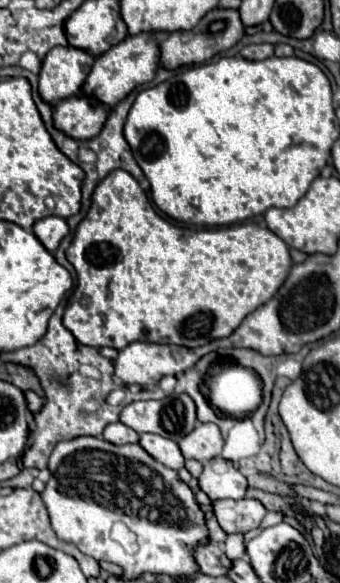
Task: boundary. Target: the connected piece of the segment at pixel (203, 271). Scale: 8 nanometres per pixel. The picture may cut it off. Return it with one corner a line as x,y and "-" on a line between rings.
114,170
112,174
108,174
108,178
104,178
104,182
100,182
100,186
96,186
96,190
92,194
90,212
78,224
74,240
72,240
70,248
66,250
66,258
76,270
78,286
72,292
72,296
68,298
68,306
64,310
64,326
74,334
74,338
80,344
94,346
94,348
112,346
116,350
122,350
130,342
136,342
136,340
198,348
198,346
204,346
204,344
208,344
208,342
212,342
216,338
226,338
240,326
240,322
252,310
256,310
258,306
262,306
264,302
268,302
276,294
276,290
282,286
282,282
286,280
286,276
290,272
290,266
292,266
286,242
282,238
278,238
272,230
262,228
258,224
252,224
252,222
248,222
248,224
232,224
232,226
226,226
226,228
212,228
212,230
190,230
190,228
180,228
180,226
170,224
168,220
164,220
164,218
160,218
156,214
156,210
148,202
148,196
140,188
140,184
126,170

